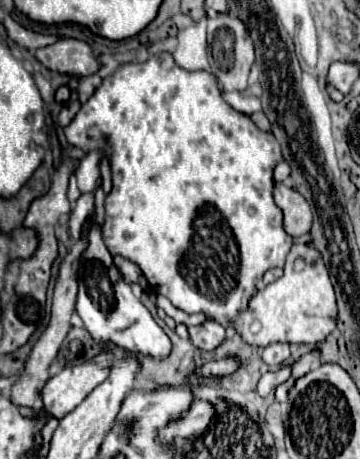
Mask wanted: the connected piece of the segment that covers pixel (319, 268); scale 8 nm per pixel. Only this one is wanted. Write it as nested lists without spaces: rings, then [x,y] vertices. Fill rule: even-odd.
[[[294,244],[284,266],[284,276],[268,284],[264,290],[256,292],[250,300],[248,310],[240,312],[234,320],[238,334],[252,346],[268,346],[272,342],[288,344],[316,344],[322,342],[334,328],[336,320],[336,298],[328,276],[328,268],[322,254],[308,244]],[[304,258],[306,268],[302,272],[294,270],[294,260]]]

